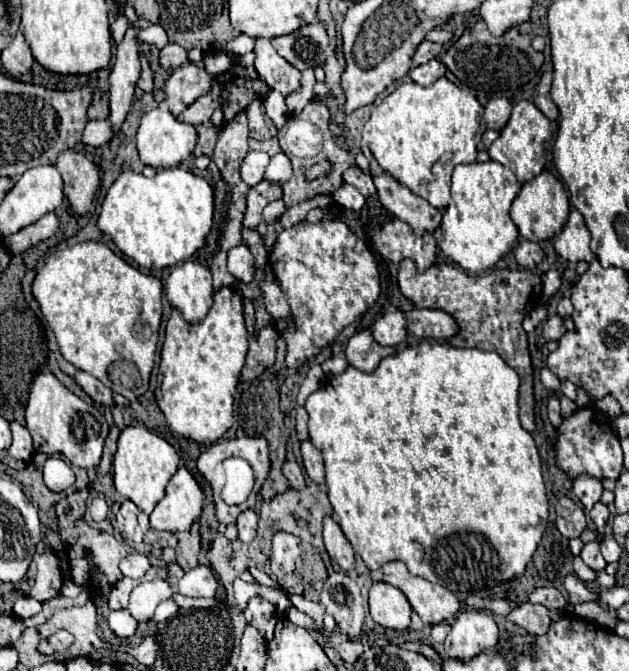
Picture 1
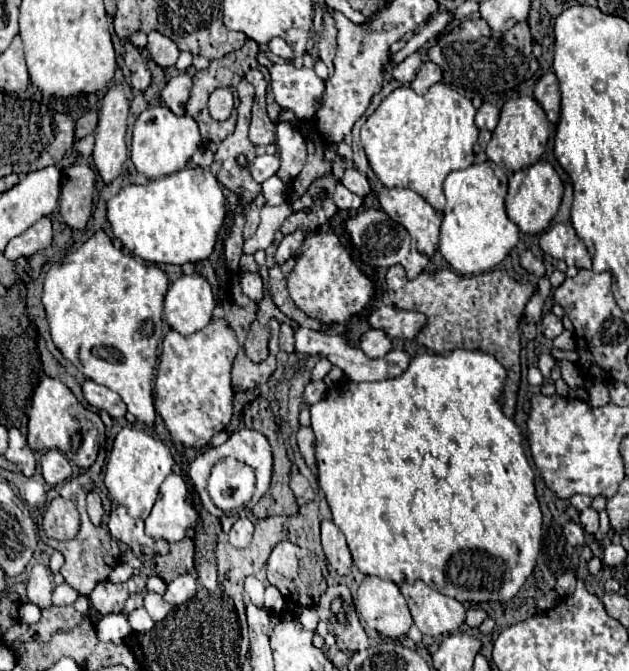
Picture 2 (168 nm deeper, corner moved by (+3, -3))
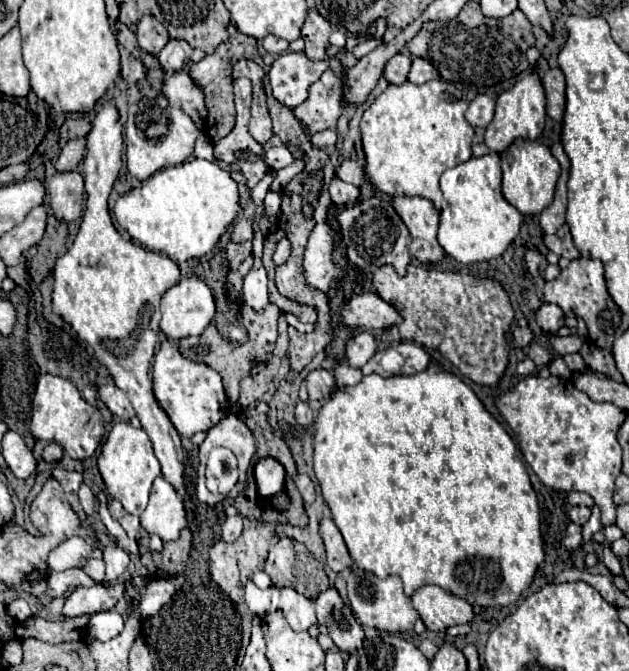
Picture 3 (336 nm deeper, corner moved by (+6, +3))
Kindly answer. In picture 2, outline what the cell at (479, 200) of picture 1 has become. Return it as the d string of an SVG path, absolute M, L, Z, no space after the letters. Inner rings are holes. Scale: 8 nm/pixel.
M485 161L467 169L451 171L443 183L447 207L443 211L439 253L461 275L475 275L499 265L519 241L519 227L505 213L507 173Z

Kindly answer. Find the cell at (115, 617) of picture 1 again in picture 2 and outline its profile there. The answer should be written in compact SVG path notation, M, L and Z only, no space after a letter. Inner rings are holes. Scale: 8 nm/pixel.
M111 613L105 615L99 623L97 623L97 635L103 641L113 641L113 643L121 643L127 635L131 633L131 625L127 621L127 617L123 613Z

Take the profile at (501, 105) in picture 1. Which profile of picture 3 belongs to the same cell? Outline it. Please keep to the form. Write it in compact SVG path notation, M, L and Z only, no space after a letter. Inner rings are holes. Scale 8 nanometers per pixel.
M488 95L474 97L466 111L466 121L472 127L488 127L492 117L494 117L494 99Z

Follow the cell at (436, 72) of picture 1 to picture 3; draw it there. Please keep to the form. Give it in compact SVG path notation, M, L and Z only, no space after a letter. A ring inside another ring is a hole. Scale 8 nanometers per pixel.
M412 57L412 69L408 73L408 81L420 85L420 83L426 83L430 79L438 79L438 69L426 61L426 59L420 59L420 57Z

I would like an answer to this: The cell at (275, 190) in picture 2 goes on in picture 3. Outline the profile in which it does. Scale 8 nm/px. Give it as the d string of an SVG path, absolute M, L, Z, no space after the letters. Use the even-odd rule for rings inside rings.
M268 193L266 199L264 199L264 211L266 211L266 217L270 221L276 221L278 215L280 215L280 195L278 193Z

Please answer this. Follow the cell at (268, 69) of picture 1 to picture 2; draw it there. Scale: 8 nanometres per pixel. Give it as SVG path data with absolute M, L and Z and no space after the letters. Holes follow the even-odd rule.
M291 63L269 65L271 89L279 107L295 113L295 125L311 123L315 117L313 99L323 95L325 81L321 81L313 69L297 69Z

